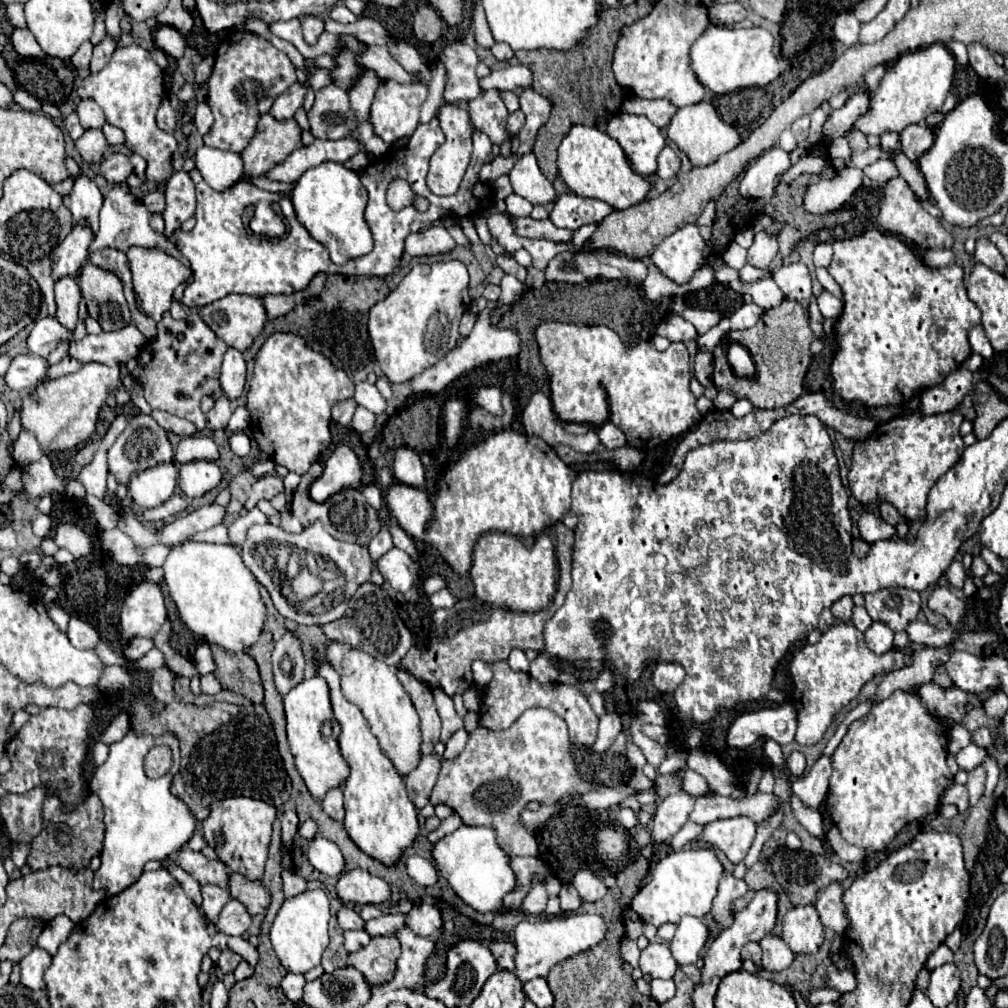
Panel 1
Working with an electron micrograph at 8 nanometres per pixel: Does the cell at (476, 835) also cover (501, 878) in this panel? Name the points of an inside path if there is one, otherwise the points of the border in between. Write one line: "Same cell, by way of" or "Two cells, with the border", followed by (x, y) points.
Same cell, by way of (484, 870)

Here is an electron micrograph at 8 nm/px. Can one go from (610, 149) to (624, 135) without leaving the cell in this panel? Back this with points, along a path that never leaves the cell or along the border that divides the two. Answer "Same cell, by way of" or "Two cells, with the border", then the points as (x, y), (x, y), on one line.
Two cells, with the border (604, 128), (608, 136), (620, 144), (632, 168), (638, 174), (648, 177)

